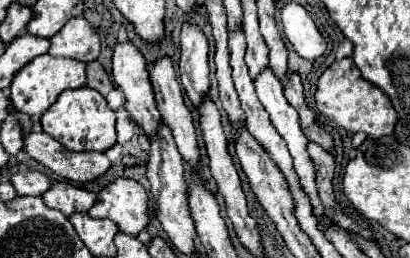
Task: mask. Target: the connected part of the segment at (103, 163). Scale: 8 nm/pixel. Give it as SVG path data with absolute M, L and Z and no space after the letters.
M29 132L25 138L25 152L69 182L89 182L99 178L111 166L109 158L99 152L71 152L45 132Z

